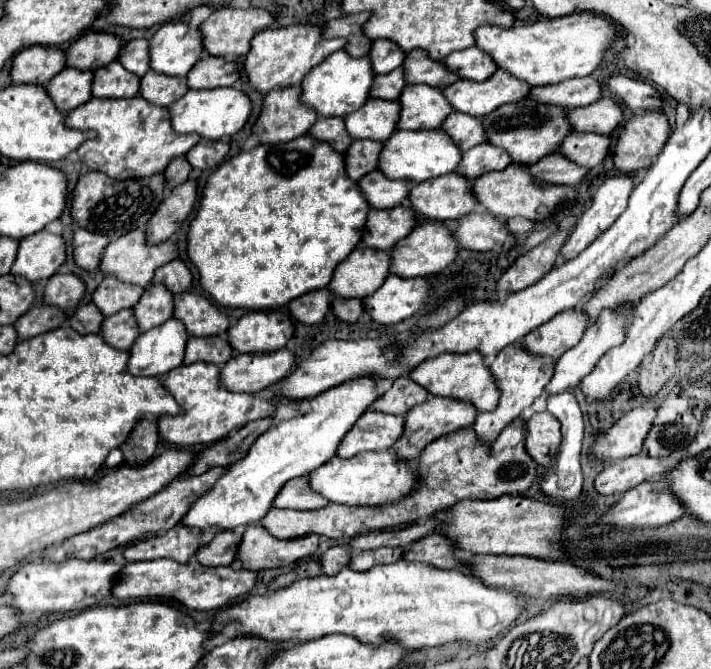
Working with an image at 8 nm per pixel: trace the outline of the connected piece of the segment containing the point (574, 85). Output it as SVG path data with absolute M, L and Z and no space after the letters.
M593 76L571 78L555 86L533 86L527 98L535 100L537 104L579 108L579 106L587 106L601 98L601 84Z

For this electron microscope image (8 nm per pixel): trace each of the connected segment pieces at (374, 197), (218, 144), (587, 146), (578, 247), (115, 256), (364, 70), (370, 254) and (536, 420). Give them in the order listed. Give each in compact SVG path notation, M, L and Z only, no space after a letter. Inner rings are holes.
M373 170L359 180L359 190L371 208L385 210L405 202L409 194L409 182L391 182L389 178L383 178L379 170Z
M199 140L199 144L195 144L185 158L193 168L209 170L217 168L227 152L229 152L227 140Z
M571 132L561 142L559 152L567 160L571 160L571 162L575 162L579 166L593 168L605 158L609 144L611 144L609 136L587 134L587 132Z
M631 174L613 176L601 184L597 196L593 198L593 206L577 220L575 230L561 248L563 260L575 258L619 218L619 214L627 208L627 198L633 186L635 180Z
M133 230L131 234L125 234L123 238L117 238L115 242L109 242L107 248L103 250L101 256L101 264L99 268L103 270L105 276L115 276L121 282L129 282L129 284L137 284L137 286L149 286L155 268L171 262L173 258L177 258L177 248L173 242L161 242L157 246L147 246L145 244L145 232L141 230Z
M337 50L335 54L329 54L307 78L301 82L301 104L311 106L319 116L347 116L349 112L359 110L367 98L369 88L373 82L373 70L367 56L353 58L345 50Z
M359 244L337 268L327 288L339 298L365 298L373 294L389 274L389 252Z
M539 412L527 420L525 446L527 452L537 460L537 464L549 468L555 452L561 446L561 440L561 426L559 422L555 422L555 418L551 418L551 414Z

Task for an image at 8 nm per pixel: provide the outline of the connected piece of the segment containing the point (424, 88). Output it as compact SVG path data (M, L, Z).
M427 84L405 86L399 96L399 106L399 130L435 130L451 112L451 106L443 98L443 92Z

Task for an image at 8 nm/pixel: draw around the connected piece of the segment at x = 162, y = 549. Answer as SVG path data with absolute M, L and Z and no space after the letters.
M175 526L163 536L151 536L137 544L127 546L123 552L127 562L171 558L175 562L187 562L199 550L201 532L191 532L185 526Z

